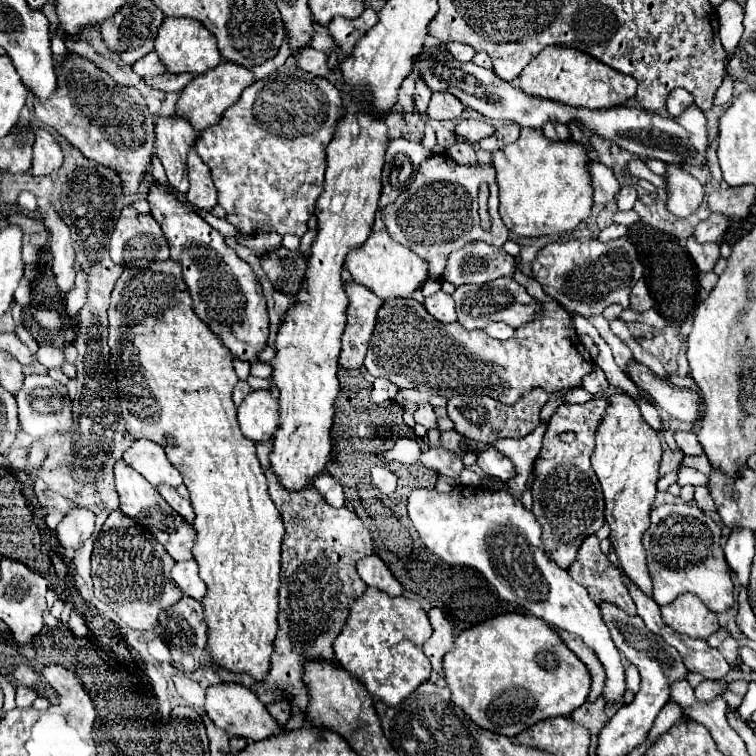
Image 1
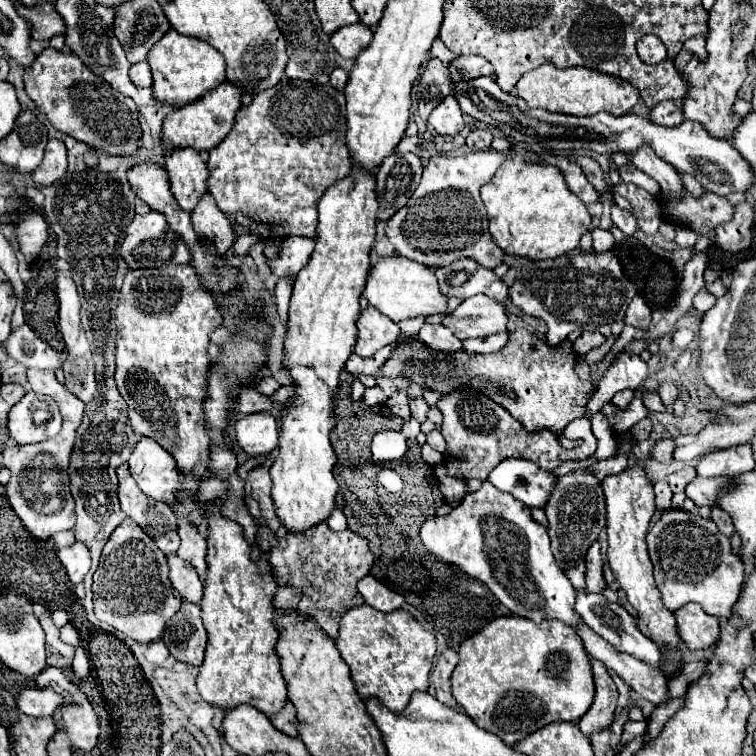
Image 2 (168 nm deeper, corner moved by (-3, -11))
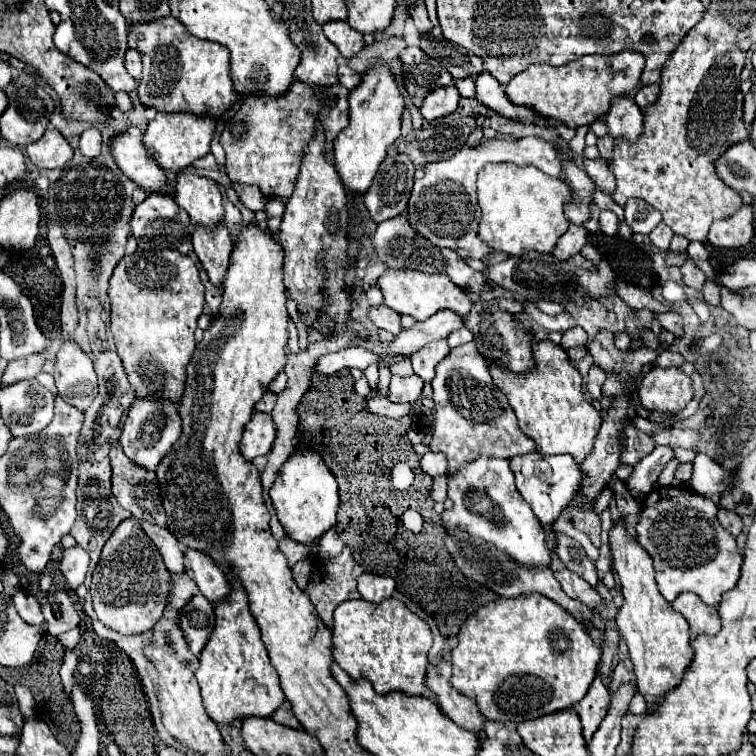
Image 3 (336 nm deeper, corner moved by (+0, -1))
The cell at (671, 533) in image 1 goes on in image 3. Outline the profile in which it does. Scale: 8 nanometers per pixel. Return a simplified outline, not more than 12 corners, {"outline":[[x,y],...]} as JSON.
{"outline":[[692,489],[646,495],[636,541],[668,603],[718,605],[742,555],[716,503]]}

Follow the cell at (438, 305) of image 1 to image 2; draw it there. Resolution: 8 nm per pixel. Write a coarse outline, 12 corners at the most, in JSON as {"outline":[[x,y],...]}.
{"outline":[[423,323],[421,343],[459,351],[461,341],[441,323]]}

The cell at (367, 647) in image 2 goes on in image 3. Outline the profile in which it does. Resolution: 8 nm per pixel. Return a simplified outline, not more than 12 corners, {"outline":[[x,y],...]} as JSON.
{"outline":[[344,601],[334,661],[378,693],[428,695],[432,631],[402,601]]}

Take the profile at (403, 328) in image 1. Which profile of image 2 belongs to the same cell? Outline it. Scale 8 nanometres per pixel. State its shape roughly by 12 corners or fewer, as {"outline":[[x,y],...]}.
{"outline":[[509,333],[505,351],[401,339],[379,373],[475,389],[527,431],[583,417],[591,383],[569,339]]}

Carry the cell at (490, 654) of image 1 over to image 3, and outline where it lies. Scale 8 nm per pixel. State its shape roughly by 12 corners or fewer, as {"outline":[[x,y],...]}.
{"outline":[[540,593],[472,613],[452,685],[520,723],[588,693],[602,649]]}

